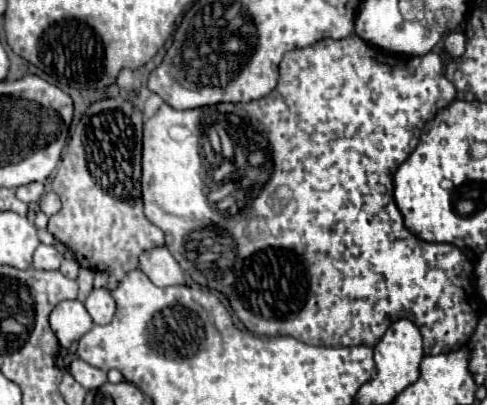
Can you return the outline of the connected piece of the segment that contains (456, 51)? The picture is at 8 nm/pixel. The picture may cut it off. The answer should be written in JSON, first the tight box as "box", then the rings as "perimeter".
{"box":[445,33,465,59],"perimeter":[[[449,33],[445,37],[445,49],[453,59],[459,59],[459,55],[463,55],[463,51],[465,51],[465,35],[463,33]]]}

